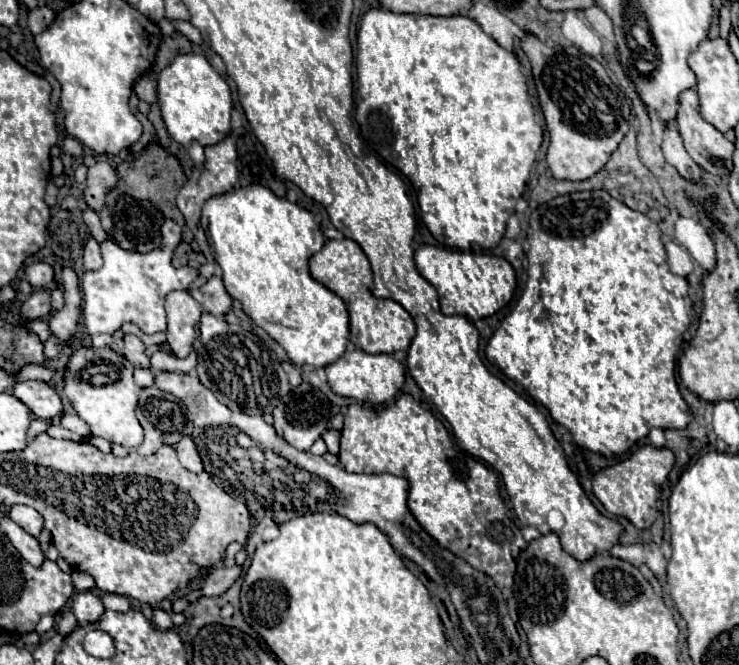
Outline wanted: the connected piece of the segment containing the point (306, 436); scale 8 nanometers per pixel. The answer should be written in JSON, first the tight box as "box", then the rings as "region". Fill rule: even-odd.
{"box":[273,384,333,450],"region":[[[301,384],[297,388],[291,390],[291,394],[287,394],[285,398],[279,400],[279,404],[273,410],[273,426],[277,430],[277,434],[281,434],[291,446],[295,446],[297,450],[309,450],[313,446],[313,442],[317,438],[321,438],[321,434],[327,430],[327,422],[333,416],[331,412],[331,402],[329,398],[313,388],[311,384]]]}

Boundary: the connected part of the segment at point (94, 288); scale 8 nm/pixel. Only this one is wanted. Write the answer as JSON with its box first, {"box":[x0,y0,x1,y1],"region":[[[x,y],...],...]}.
{"box":[81,220,197,334],"region":[[[169,220],[163,226],[163,244],[161,250],[153,250],[149,254],[129,254],[121,250],[115,242],[105,240],[101,244],[103,252],[103,266],[99,270],[89,270],[81,278],[81,288],[85,294],[83,306],[83,320],[85,330],[93,334],[115,334],[125,322],[137,324],[145,334],[165,332],[165,296],[173,290],[189,288],[189,284],[197,278],[197,270],[183,266],[173,268],[171,256],[173,250],[181,242],[181,228]]]}

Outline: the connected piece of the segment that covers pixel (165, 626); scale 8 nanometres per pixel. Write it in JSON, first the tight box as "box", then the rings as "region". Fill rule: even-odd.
{"box":[151,608,173,630],"region":[[[155,608],[153,610],[153,618],[151,618],[155,624],[157,624],[157,628],[161,628],[161,630],[169,630],[171,626],[173,626],[173,622],[171,622],[171,616],[165,612],[165,610],[161,610],[161,608]]]}

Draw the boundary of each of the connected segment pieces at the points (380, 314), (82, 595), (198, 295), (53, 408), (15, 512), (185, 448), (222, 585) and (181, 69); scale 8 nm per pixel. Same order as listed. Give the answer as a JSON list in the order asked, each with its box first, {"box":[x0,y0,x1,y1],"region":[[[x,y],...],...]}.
[{"box":[309,238,415,354],"region":[[[349,238],[327,240],[325,246],[311,256],[309,270],[317,282],[325,284],[347,304],[350,339],[355,348],[361,348],[367,354],[383,354],[383,352],[391,354],[409,348],[415,336],[415,322],[399,302],[373,296],[371,266],[365,252],[355,240]]]},{"box":[73,592,105,624],"region":[[[79,592],[73,596],[73,614],[77,616],[79,622],[89,622],[95,624],[101,620],[105,608],[103,602],[97,594],[93,592]]]},{"box":[191,276,233,318],"region":[[[211,276],[207,284],[203,284],[197,290],[191,290],[191,294],[203,306],[205,312],[217,314],[219,318],[229,314],[229,310],[233,308],[233,298],[227,294],[223,280],[219,276]]]},{"box":[13,380,63,420],"region":[[[25,380],[13,388],[13,394],[31,408],[37,418],[57,420],[63,414],[63,404],[59,394],[43,380]]]},{"box":[9,504,43,536],"region":[[[17,504],[17,506],[13,506],[11,510],[9,510],[9,518],[15,522],[15,524],[19,524],[25,532],[29,532],[31,536],[39,536],[41,534],[41,530],[43,530],[43,518],[41,518],[41,514],[35,510],[35,508],[31,508],[31,506],[23,506],[23,504]]]},{"box":[175,436,203,472],"region":[[[185,436],[177,446],[175,446],[177,454],[179,454],[179,460],[181,460],[181,466],[191,470],[191,472],[201,472],[203,470],[203,462],[199,458],[199,452],[191,440],[191,436]]]},{"box":[197,566,241,596],"region":[[[219,566],[207,574],[203,588],[197,590],[197,596],[219,596],[233,586],[233,582],[241,576],[241,566]]]},{"box":[157,54,231,146],"region":[[[177,54],[157,76],[157,98],[169,136],[183,146],[189,146],[193,140],[201,146],[213,146],[231,130],[229,86],[203,54]]]}]

